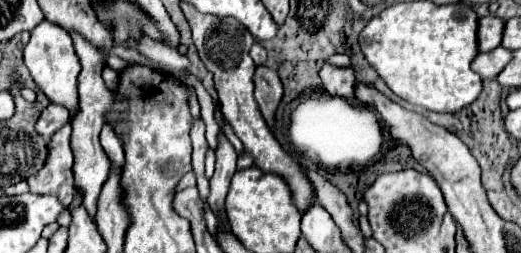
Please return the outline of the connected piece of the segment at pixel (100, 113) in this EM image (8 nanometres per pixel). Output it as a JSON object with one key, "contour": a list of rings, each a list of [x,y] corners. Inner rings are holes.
{"contour":[[[69,31],[69,35],[73,37],[73,45],[75,45],[75,51],[77,51],[79,61],[81,61],[81,73],[77,77],[79,109],[77,109],[77,115],[71,119],[71,127],[73,127],[71,149],[73,149],[73,155],[75,155],[73,173],[75,173],[75,185],[79,187],[79,193],[81,193],[81,203],[87,209],[87,213],[91,215],[91,219],[95,219],[97,199],[99,199],[99,193],[101,193],[101,187],[103,187],[105,179],[109,177],[109,167],[111,167],[109,157],[105,155],[103,147],[99,145],[99,133],[101,133],[101,127],[105,123],[105,113],[107,111],[111,111],[111,109],[123,111],[127,107],[127,103],[119,101],[105,85],[99,85],[99,71],[105,67],[105,57],[109,57],[109,55],[116,55],[132,64],[149,65],[151,69],[157,69],[157,67],[151,59],[147,59],[136,48],[126,49],[122,45],[114,44],[109,51],[97,51],[97,47],[93,47],[89,41],[81,39],[75,31]]]}

